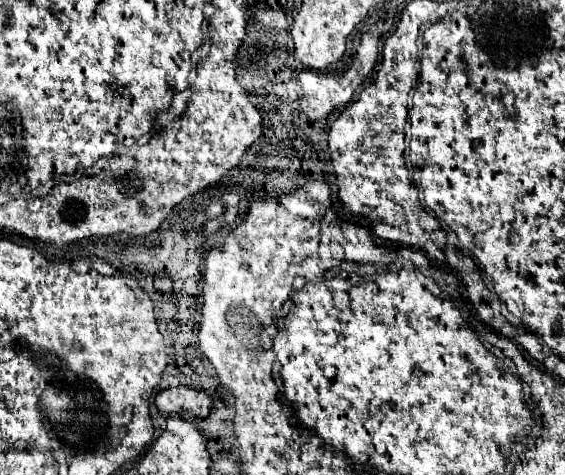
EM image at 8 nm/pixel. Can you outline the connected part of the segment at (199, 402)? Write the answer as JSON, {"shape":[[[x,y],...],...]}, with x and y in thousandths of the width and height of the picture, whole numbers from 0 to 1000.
{"shape":[[[301,815],[276,832],[276,857],[287,869],[343,869],[354,882],[368,878],[375,861],[375,840],[361,823],[336,815]]]}

